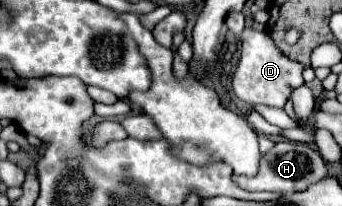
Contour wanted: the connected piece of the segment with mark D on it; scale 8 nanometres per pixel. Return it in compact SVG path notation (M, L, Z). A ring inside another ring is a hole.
M245 29L243 31L243 41L241 41L241 59L237 65L237 71L233 75L233 91L235 95L249 103L263 103L263 105L271 105L271 107L283 107L285 101L291 97L291 91L303 85L303 77L301 71L305 67L291 61L275 43L273 39L267 35L267 31L259 33L253 29Z

